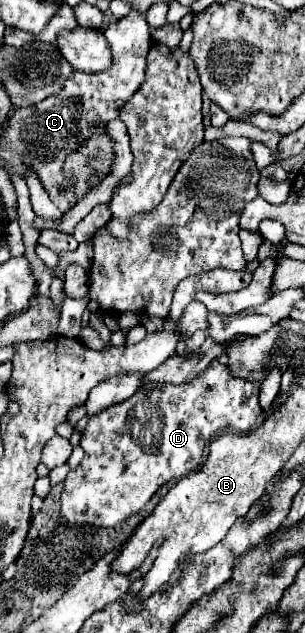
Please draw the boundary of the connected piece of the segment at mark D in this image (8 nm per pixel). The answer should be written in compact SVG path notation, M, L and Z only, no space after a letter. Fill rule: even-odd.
M213 360L189 382L179 386L145 382L129 400L109 406L101 414L93 416L81 438L85 458L67 474L63 482L65 486L61 492L61 512L65 520L71 524L115 526L131 514L139 512L171 478L183 478L201 468L205 460L205 444L209 446L213 436L225 430L249 432L259 422L259 416L263 414L263 408L259 406L259 390L261 382L233 380L225 372L225 364Z

